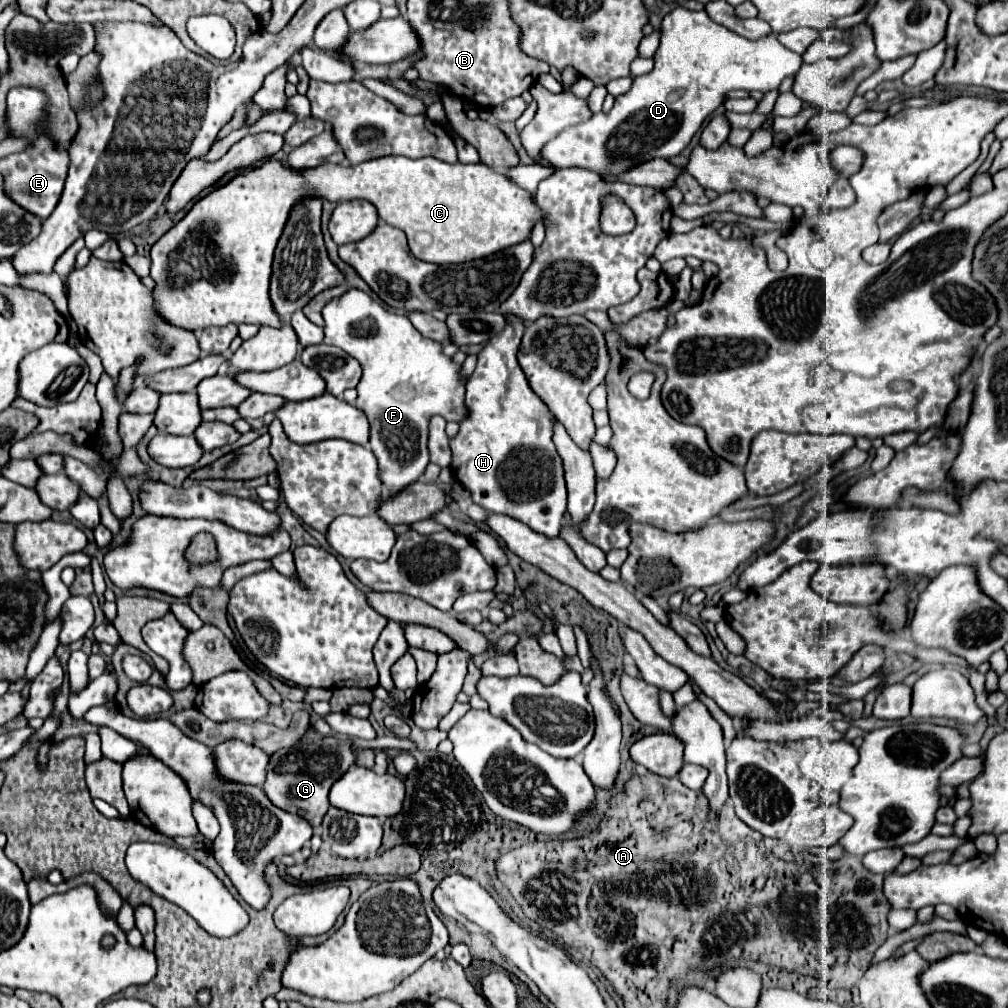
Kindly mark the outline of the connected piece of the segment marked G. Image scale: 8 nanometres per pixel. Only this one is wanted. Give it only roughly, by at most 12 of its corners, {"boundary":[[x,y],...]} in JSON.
{"boundary":[[308,739],[270,755],[262,789],[318,827],[354,763],[352,739]]}

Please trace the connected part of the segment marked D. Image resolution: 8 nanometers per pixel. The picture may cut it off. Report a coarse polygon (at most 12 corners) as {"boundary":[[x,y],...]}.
{"boundary":[[684,5],[652,73],[542,147],[620,175],[676,155],[728,91],[778,89],[802,57]]}

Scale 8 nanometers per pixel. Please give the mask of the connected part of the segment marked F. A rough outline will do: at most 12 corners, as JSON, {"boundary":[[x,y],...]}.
{"boundary":[[356,287],[324,343],[362,365],[356,407],[396,495],[428,465],[430,415],[460,423],[442,345]]}

